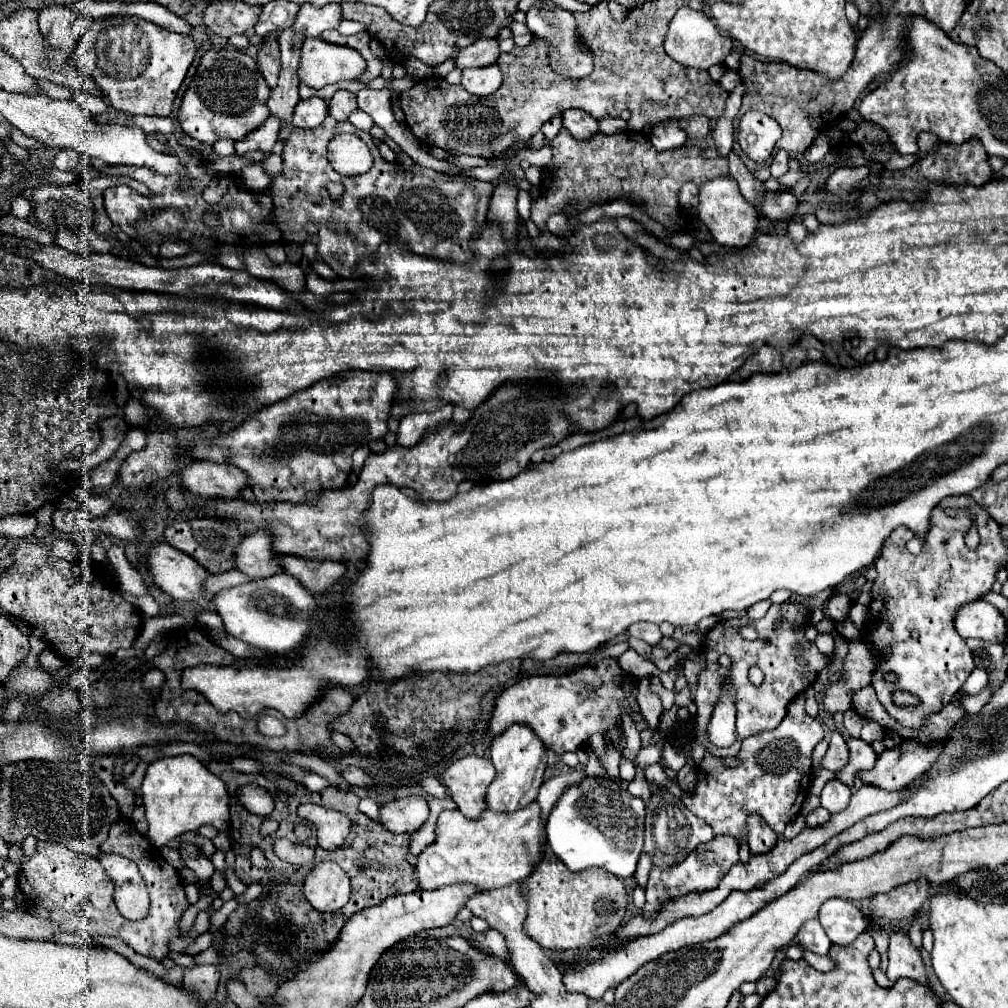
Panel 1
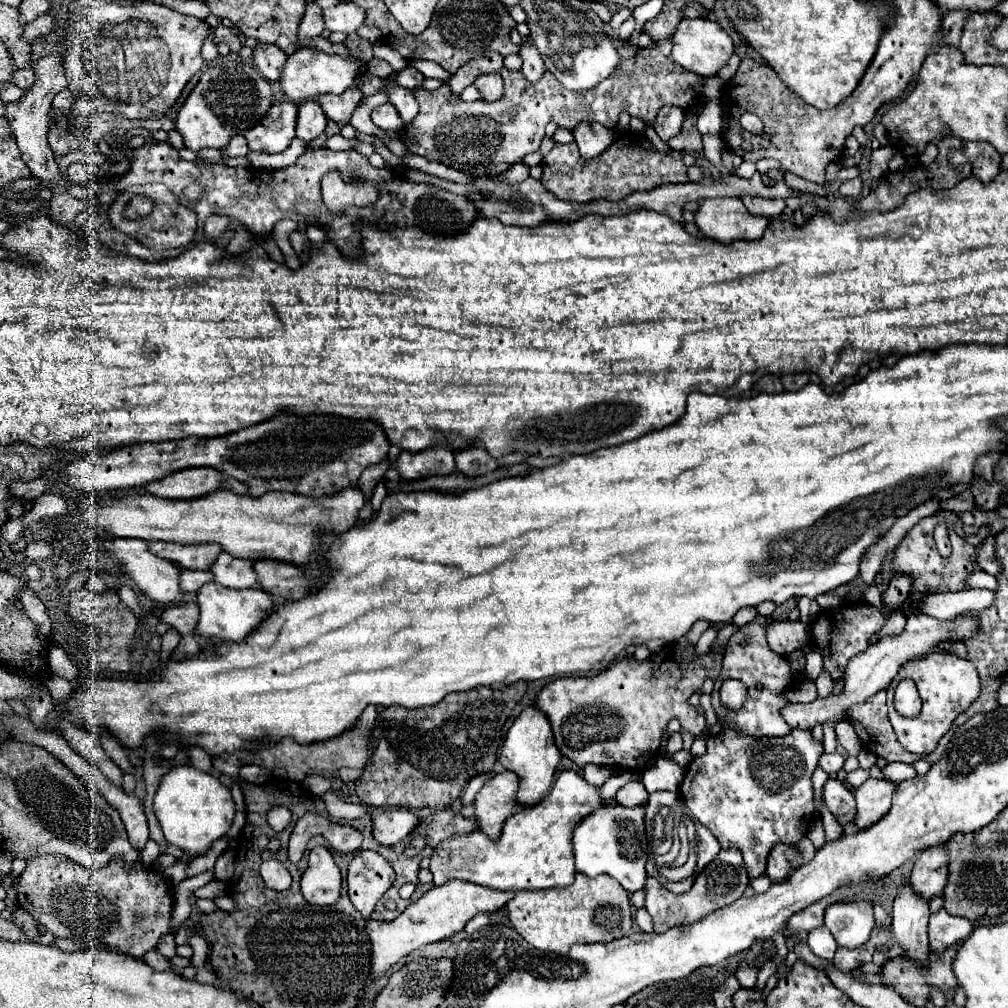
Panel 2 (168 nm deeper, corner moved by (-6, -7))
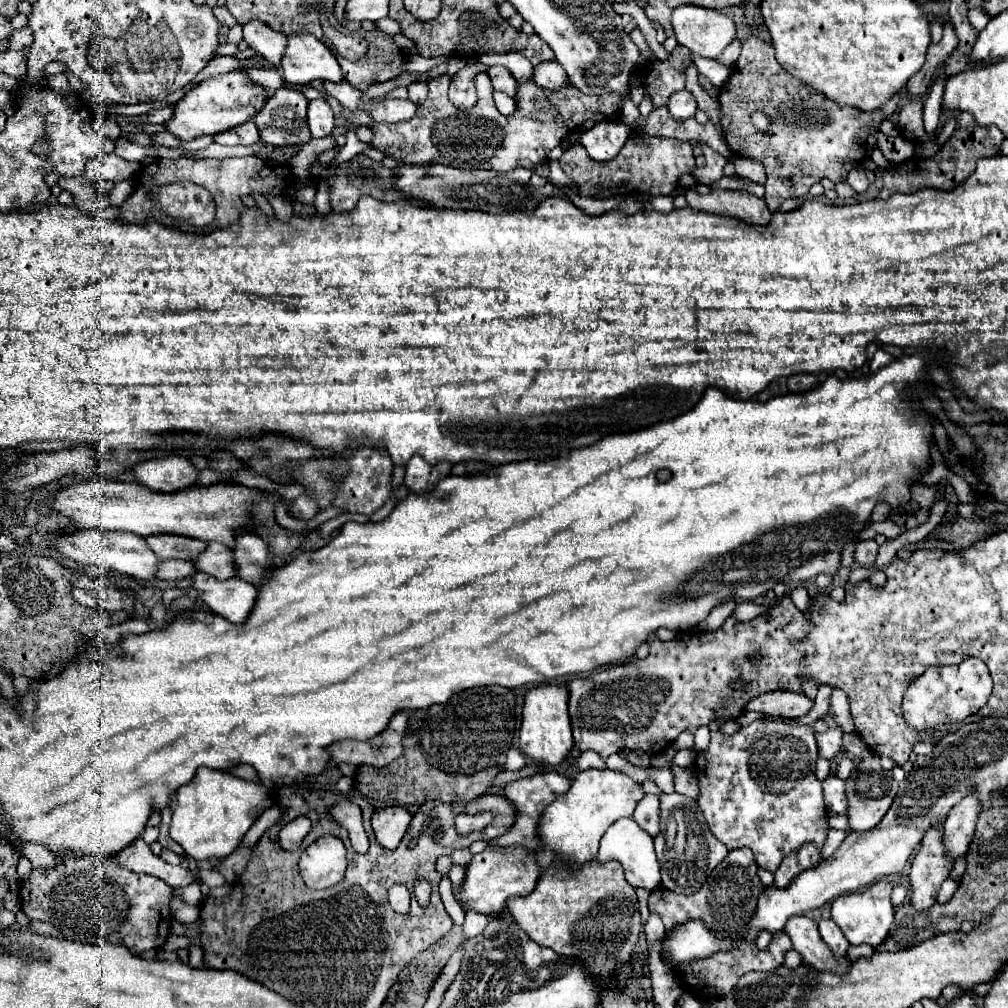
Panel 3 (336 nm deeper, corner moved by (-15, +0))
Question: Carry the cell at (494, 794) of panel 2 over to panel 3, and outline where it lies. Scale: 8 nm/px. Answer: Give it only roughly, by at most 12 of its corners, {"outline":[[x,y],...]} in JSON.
{"outline":[[556,771],[510,781],[512,827],[492,845],[538,847],[542,809],[570,787]]}

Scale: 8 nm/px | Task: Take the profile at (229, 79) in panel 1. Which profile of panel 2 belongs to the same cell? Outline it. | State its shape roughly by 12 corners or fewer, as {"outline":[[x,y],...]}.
{"outline":[[221,60],[175,116],[185,148],[225,148],[255,126],[271,86]]}

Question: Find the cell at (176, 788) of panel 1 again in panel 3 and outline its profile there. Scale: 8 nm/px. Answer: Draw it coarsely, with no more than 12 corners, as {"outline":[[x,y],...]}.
{"outline":[[198,767],[176,791],[170,837],[226,857],[270,805],[266,787]]}

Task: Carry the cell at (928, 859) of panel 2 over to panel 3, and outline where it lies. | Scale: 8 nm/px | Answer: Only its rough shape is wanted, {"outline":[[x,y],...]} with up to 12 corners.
{"outline":[[966,795],[944,821],[948,861],[966,855],[982,805]]}

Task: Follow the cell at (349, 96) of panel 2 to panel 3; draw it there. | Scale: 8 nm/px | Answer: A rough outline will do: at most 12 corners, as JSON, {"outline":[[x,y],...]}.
{"outline":[[324,81],[344,109],[358,111],[362,91],[348,81]]}

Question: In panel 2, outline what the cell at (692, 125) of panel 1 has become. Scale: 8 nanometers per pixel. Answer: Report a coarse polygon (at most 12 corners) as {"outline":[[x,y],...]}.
{"outline":[[687,116],[683,130],[667,146],[681,152],[701,152],[703,142],[695,124]]}

